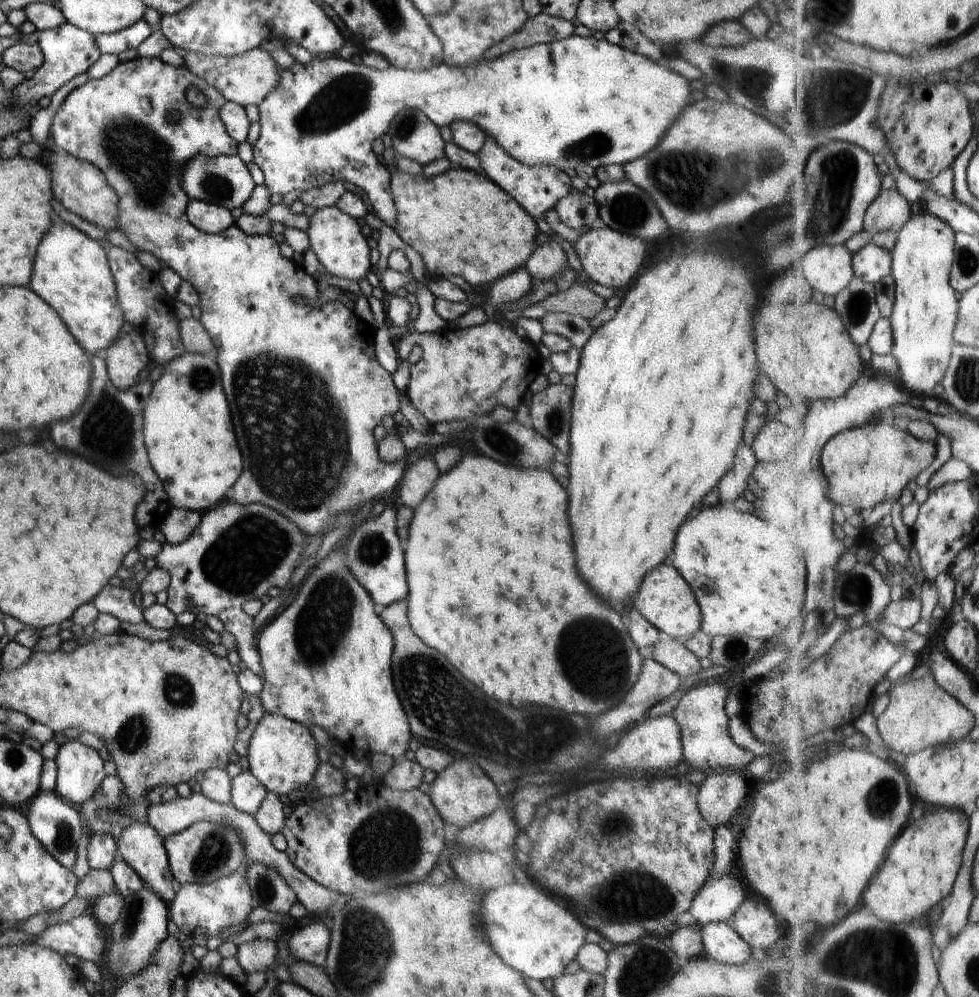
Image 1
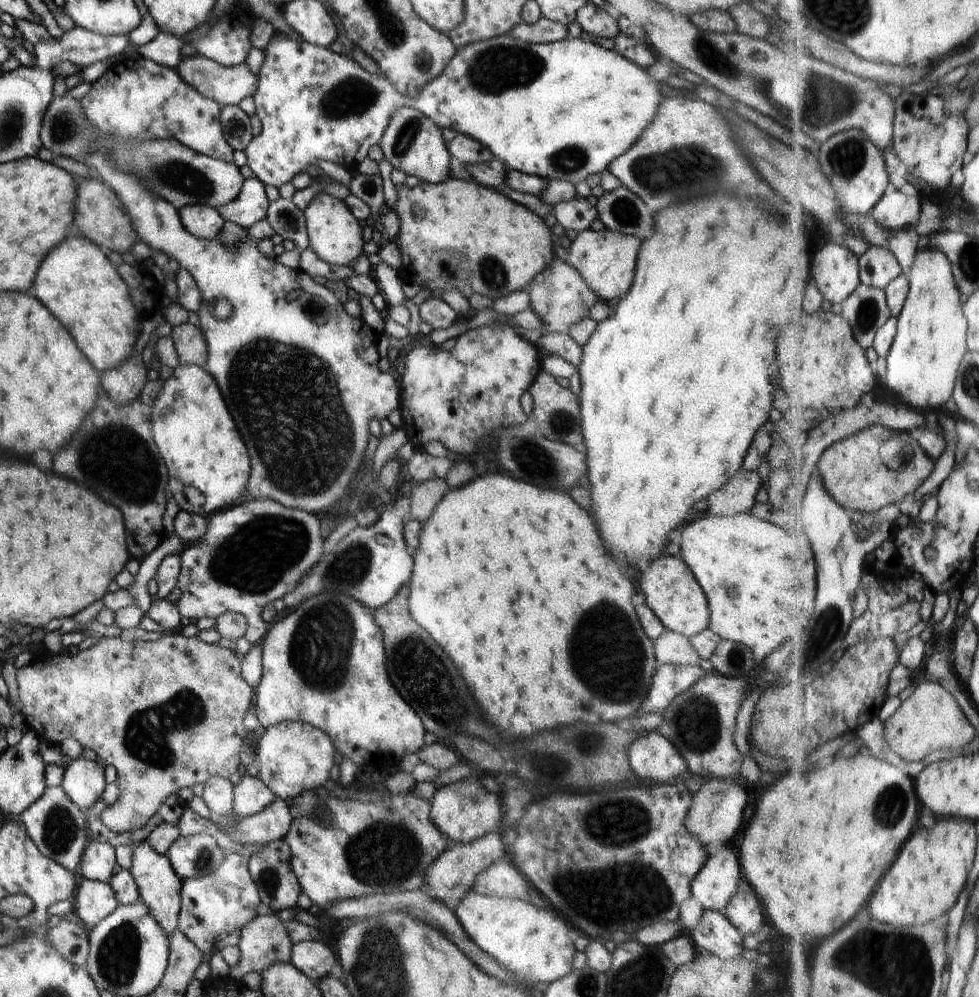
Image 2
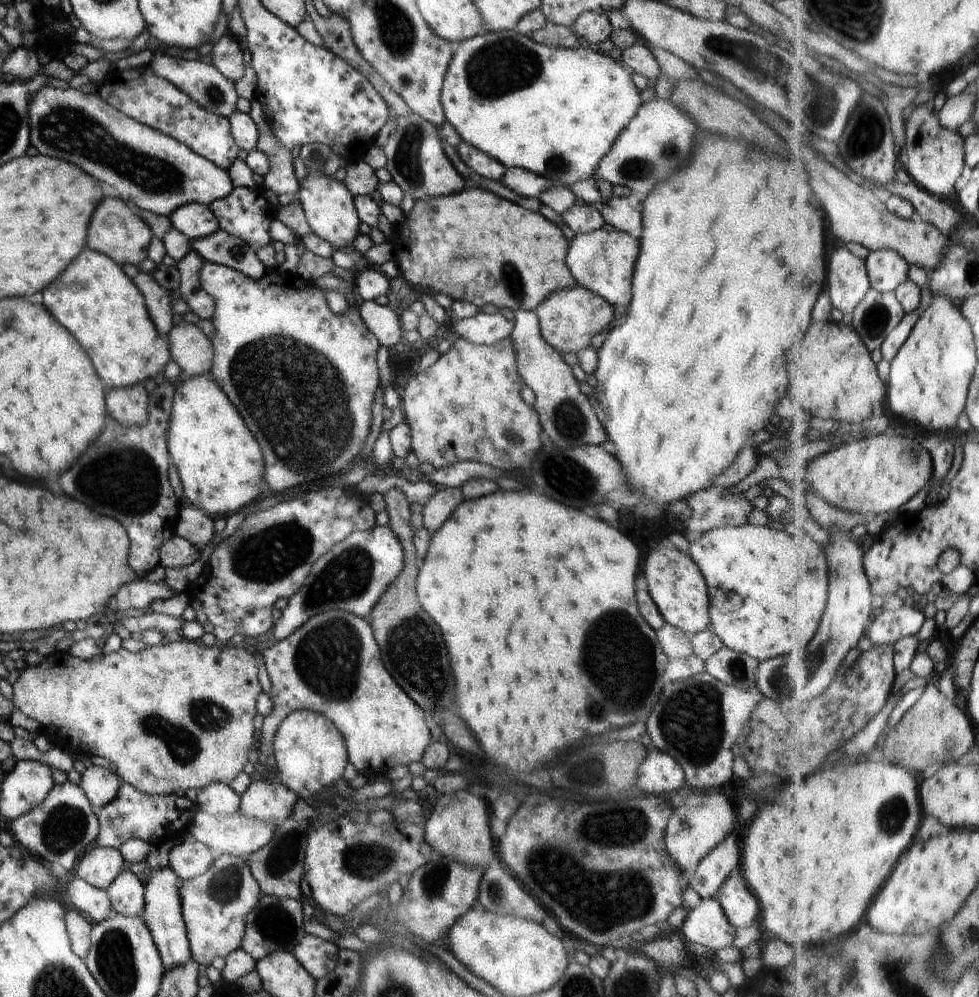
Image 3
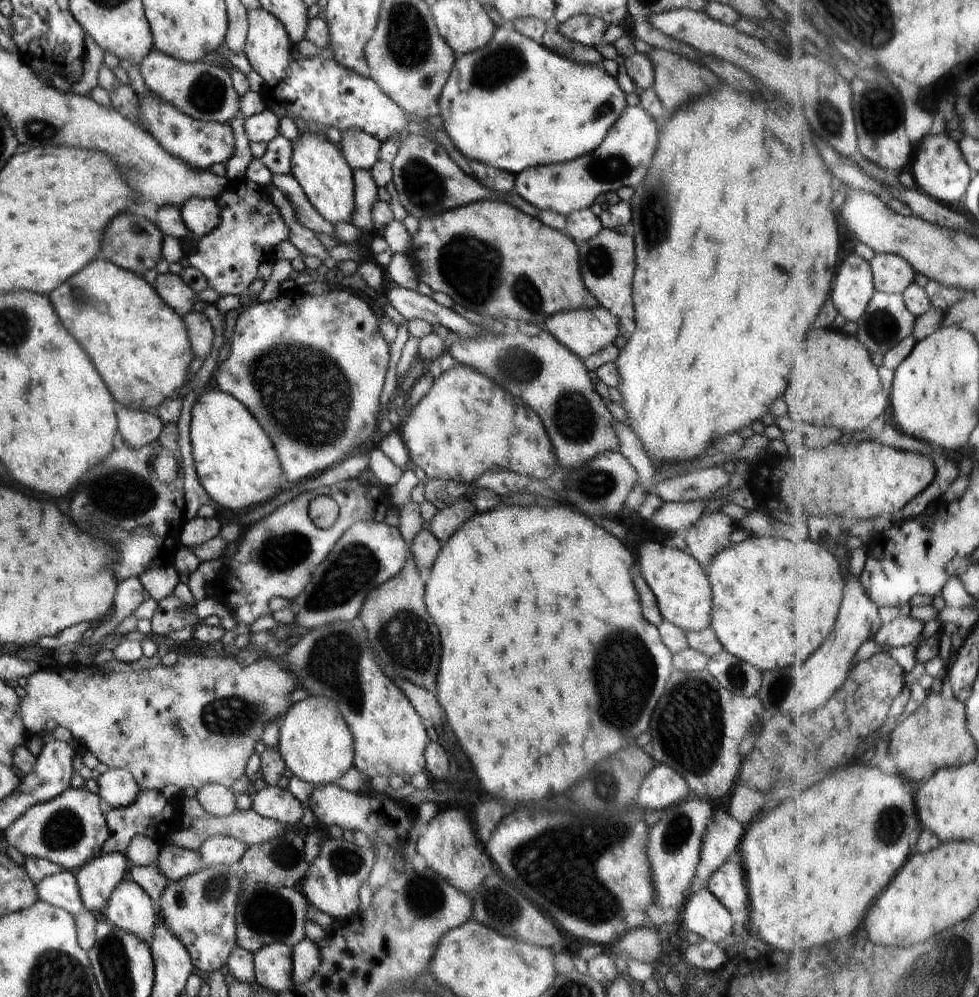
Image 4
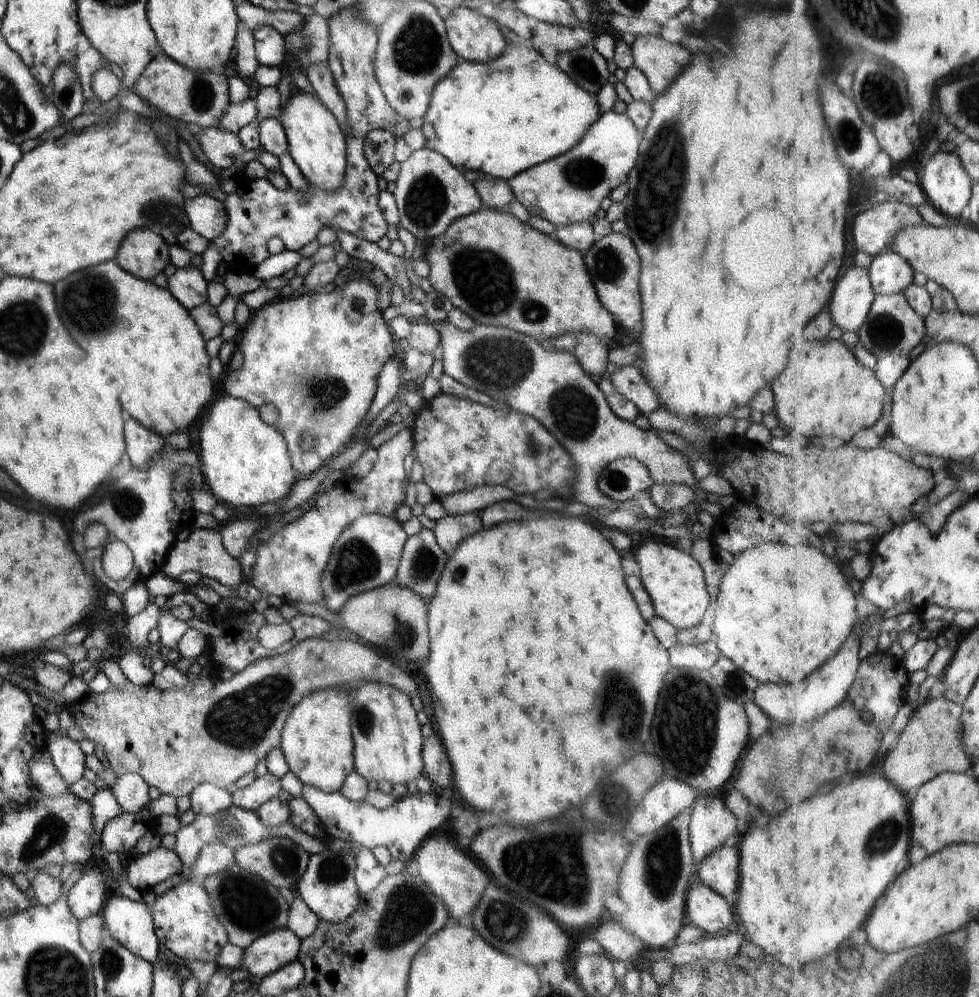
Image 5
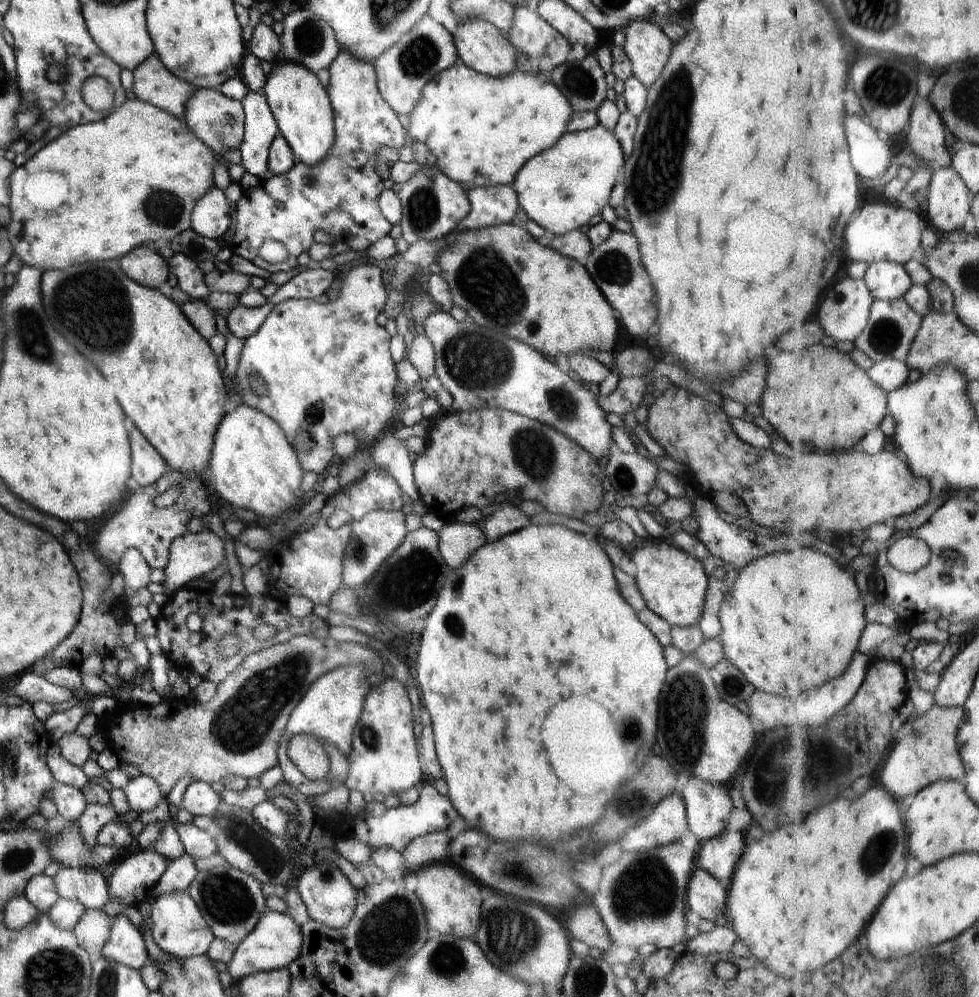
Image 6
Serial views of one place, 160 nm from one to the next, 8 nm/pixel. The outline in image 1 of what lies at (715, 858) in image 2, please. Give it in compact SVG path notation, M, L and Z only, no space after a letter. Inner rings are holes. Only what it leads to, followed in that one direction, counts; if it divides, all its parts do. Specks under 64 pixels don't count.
M712 873L697 890L689 911L699 927L708 923L728 923L744 899L742 886L734 875Z

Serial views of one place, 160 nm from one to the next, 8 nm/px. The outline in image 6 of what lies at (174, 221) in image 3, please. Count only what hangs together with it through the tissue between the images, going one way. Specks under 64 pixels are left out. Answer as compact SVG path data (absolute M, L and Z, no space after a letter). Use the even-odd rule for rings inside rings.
M215 185L196 203L191 212L191 229L205 239L220 242L220 238L233 227L232 205L227 201L224 193Z

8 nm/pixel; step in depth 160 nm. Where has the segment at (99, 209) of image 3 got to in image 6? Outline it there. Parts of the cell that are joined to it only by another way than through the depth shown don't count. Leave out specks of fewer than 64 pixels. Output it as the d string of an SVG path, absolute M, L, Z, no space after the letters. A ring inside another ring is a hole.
M148 245L136 247L116 262L134 282L157 291L165 288L171 273L168 261Z

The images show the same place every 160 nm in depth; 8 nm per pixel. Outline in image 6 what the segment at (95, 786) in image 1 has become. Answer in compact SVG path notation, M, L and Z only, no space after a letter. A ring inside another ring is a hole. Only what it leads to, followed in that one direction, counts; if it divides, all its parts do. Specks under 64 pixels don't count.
M148 775L134 777L123 788L128 806L137 813L147 813L154 810L162 800L166 800L160 785Z

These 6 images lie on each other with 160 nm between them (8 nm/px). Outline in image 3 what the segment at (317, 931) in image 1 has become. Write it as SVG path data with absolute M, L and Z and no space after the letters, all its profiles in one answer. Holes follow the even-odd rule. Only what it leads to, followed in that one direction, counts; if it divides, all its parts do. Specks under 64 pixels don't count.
M305 934L291 953L312 978L321 979L337 963L337 948L332 941Z

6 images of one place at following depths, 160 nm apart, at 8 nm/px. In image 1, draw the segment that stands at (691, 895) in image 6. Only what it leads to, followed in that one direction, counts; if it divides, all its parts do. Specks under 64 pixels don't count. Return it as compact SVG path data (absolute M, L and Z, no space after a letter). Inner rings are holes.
M708 923L700 932L705 954L722 964L741 965L752 957L751 946L728 923Z

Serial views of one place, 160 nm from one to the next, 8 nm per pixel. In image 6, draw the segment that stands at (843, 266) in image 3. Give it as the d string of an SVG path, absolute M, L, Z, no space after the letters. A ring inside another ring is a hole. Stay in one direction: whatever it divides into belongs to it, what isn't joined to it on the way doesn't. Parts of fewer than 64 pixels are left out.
M847 277L840 284L828 290L828 296L822 301L820 308L820 322L826 328L826 334L832 336L834 340L859 339L862 333L869 327L873 310L873 304L877 301L869 284L865 279L854 279Z

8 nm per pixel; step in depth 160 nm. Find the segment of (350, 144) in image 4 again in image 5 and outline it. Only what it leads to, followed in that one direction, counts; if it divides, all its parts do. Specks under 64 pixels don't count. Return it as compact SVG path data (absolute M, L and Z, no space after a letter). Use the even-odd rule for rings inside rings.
M312 65L307 72L307 78L314 88L317 97L326 105L326 108L336 117L338 126L345 136L346 107L335 85L332 71L328 65Z

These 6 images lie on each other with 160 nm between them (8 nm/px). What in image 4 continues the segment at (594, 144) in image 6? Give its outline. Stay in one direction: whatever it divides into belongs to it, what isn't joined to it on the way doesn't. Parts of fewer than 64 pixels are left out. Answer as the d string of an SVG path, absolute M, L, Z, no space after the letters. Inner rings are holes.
M638 106L626 107L614 124L609 126L606 136L592 152L560 164L525 168L515 174L514 191L538 210L553 210L565 217L571 212L590 209L602 194L624 187L636 188L642 182L643 176L646 176L647 166L654 156L658 133L659 128L656 121L645 110Z

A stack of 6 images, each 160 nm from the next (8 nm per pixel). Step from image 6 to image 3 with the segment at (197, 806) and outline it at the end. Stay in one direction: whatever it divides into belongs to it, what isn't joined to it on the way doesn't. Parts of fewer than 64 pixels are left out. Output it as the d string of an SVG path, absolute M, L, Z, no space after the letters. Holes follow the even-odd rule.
M212 783L198 789L195 804L199 810L211 815L231 815L237 812L240 797L232 790L230 785Z

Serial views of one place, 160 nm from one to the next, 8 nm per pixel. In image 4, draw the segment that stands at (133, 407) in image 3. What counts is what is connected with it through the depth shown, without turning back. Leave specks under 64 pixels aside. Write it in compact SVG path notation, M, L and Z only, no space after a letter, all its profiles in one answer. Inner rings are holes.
M114 400L114 410L120 434L133 449L153 443L164 428L156 413L131 409L118 400Z

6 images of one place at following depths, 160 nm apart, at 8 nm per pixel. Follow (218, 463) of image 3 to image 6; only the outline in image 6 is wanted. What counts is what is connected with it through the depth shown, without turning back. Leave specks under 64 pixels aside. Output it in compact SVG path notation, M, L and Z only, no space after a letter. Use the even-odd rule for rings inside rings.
M239 403L236 410L227 412L219 422L216 434L213 438L212 454L206 482L216 490L218 494L230 506L245 508L254 512L257 516L274 518L282 512L290 512L289 507L294 508L297 499L300 499L302 475L305 473L298 460L296 448L289 442L285 432L269 416L246 404Z

